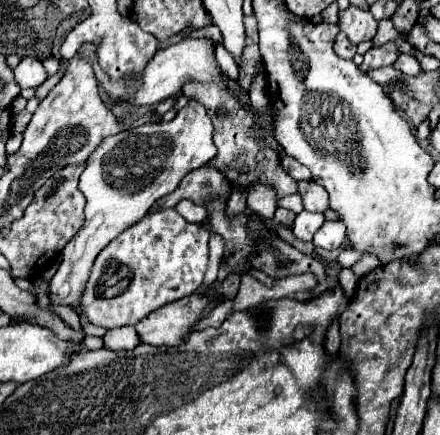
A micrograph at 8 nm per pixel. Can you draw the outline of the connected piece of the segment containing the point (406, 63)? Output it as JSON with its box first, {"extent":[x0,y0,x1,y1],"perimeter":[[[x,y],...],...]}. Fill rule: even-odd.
{"extent":[396,53,424,75],"perimeter":[[[404,53],[398,57],[396,69],[402,71],[402,73],[406,73],[406,75],[420,75],[420,73],[424,73],[422,65],[418,63],[418,59],[414,59],[412,55],[404,55]]]}

